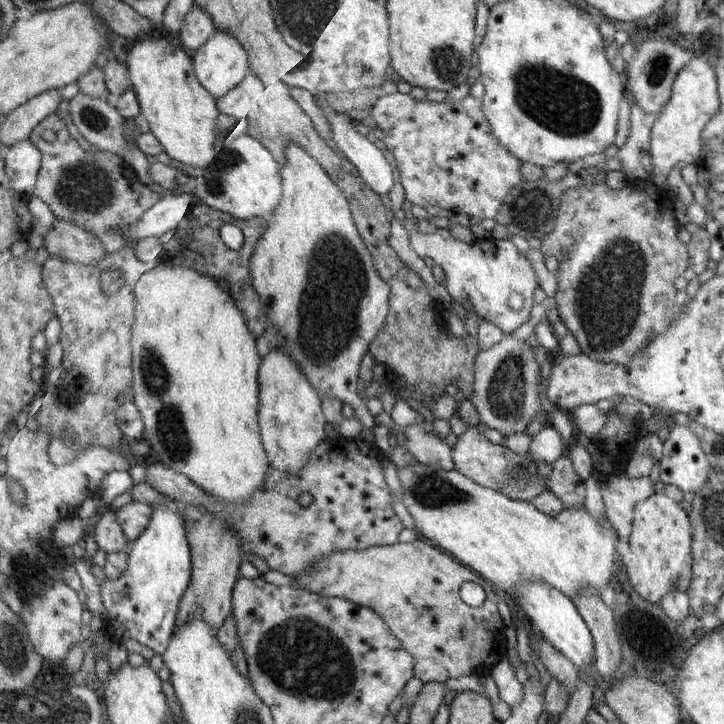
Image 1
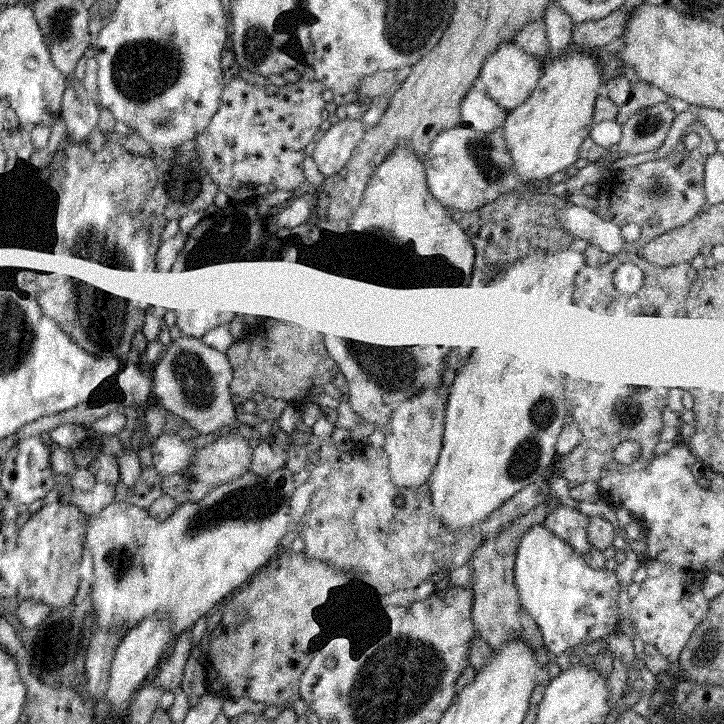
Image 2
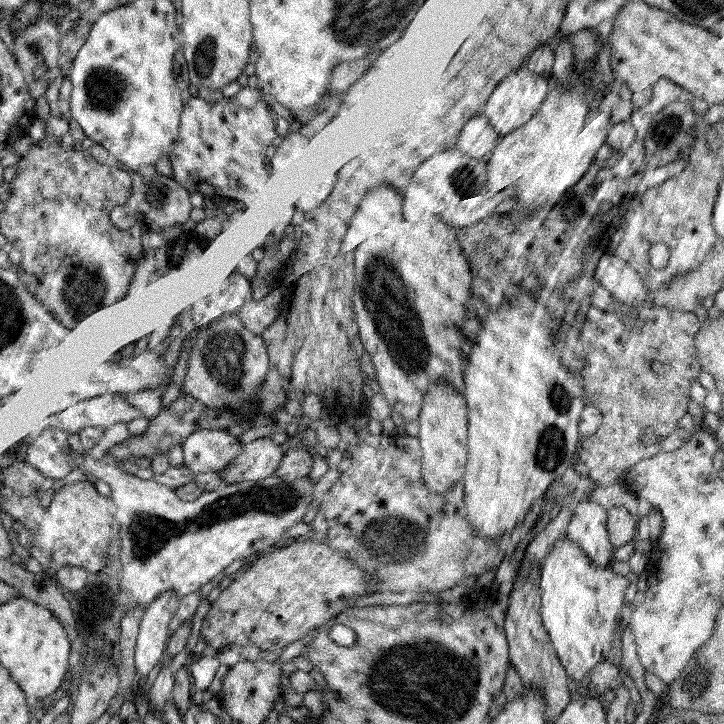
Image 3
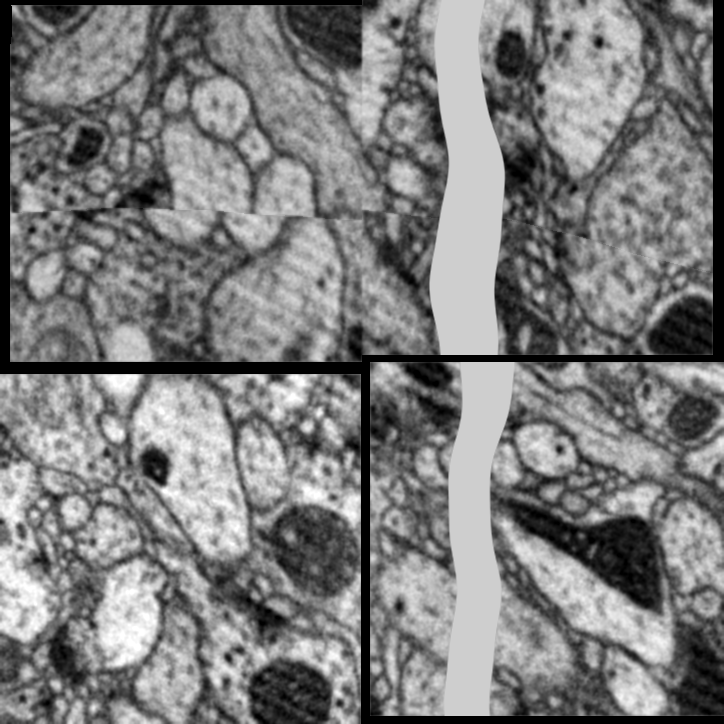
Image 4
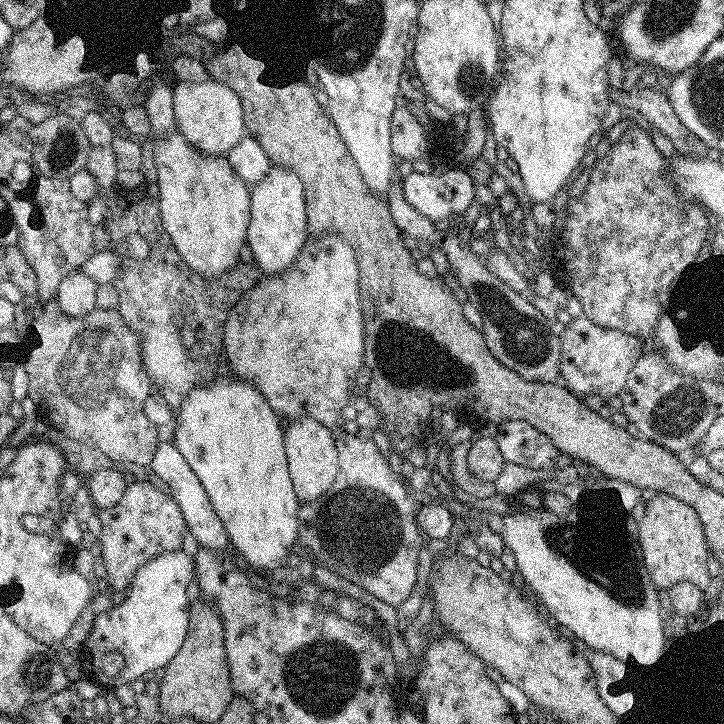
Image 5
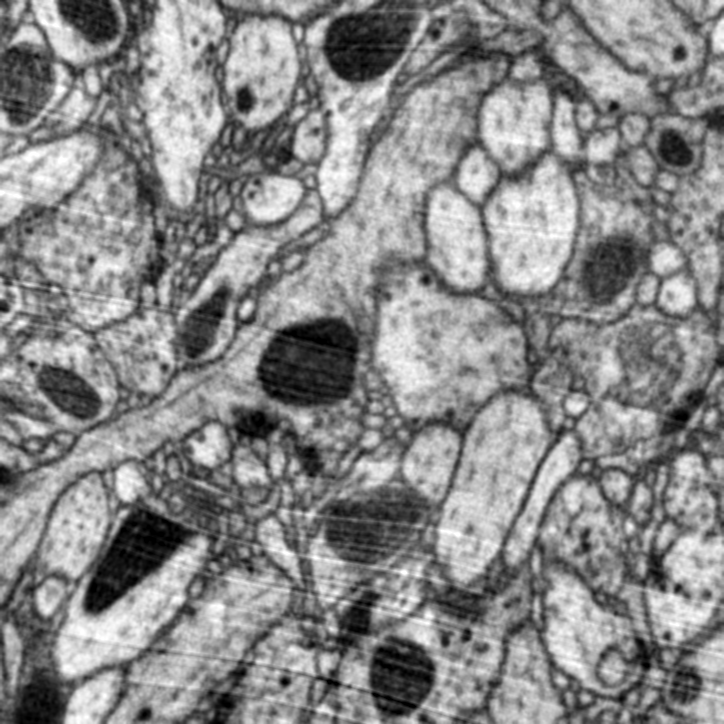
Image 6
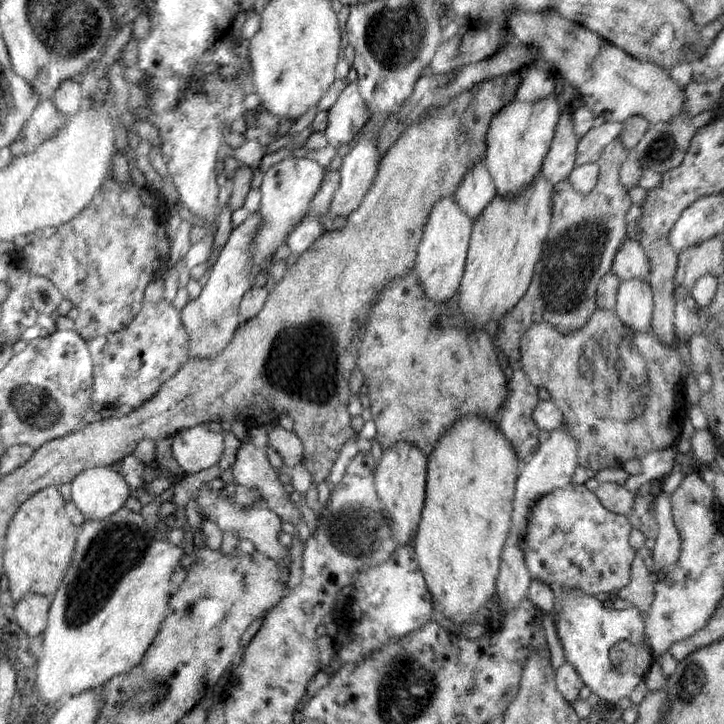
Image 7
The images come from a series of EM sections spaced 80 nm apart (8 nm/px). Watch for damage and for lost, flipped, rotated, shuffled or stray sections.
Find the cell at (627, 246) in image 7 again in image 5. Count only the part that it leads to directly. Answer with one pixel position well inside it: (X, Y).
(104, 267)

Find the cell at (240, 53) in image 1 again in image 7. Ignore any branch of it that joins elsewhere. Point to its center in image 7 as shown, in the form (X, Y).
(520, 137)

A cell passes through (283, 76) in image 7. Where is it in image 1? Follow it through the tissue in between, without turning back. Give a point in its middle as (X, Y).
(432, 13)

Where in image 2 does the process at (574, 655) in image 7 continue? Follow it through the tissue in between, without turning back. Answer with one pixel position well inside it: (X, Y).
(575, 603)

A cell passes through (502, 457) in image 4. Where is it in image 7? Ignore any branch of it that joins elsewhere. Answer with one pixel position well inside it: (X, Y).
(251, 468)

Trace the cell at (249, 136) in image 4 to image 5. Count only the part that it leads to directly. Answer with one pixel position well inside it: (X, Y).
(247, 158)

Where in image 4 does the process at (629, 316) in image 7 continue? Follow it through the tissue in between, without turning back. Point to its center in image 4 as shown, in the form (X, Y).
(46, 274)

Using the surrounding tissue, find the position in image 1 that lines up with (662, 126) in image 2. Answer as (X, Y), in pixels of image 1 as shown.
(77, 120)

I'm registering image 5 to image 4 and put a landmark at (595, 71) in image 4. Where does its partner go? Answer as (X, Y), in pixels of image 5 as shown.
(562, 92)

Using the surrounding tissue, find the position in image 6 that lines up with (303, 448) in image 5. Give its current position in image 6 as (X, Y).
(442, 441)

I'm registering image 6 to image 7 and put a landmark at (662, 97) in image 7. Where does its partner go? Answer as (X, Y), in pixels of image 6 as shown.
(659, 100)

